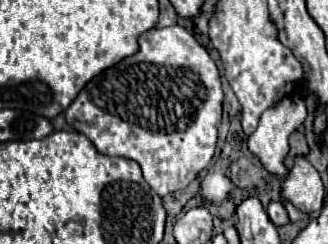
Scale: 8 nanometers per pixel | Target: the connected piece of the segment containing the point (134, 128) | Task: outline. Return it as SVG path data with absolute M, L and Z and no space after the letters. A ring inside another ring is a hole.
M168 26L168 28L152 28L148 32L144 32L140 36L140 50L134 54L134 56L128 56L124 58L122 62L118 62L116 66L104 70L102 74L98 74L96 78L92 78L84 90L78 94L78 98L68 106L66 110L66 122L80 134L84 134L94 146L98 152L102 154L108 154L108 156L122 156L122 158L130 158L134 162L140 164L142 168L142 174L144 174L144 180L150 184L150 188L158 194L158 196L166 196L166 194L172 194L176 190L182 190L186 188L198 174L200 170L204 170L214 152L216 152L216 140L218 140L218 126L220 126L220 120L222 120L222 86L220 86L220 76L218 76L218 68L214 64L214 60L210 58L210 54L192 38L192 34L188 34L182 26Z

